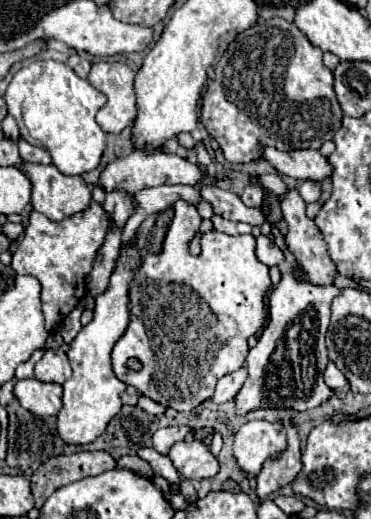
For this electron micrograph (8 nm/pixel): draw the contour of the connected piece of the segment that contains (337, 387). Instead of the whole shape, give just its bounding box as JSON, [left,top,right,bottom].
[325,361,347,391]

